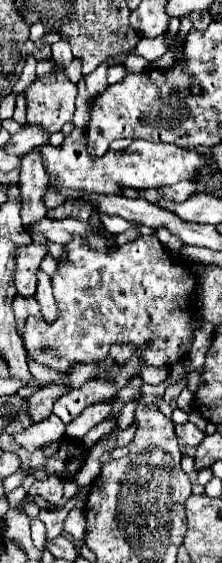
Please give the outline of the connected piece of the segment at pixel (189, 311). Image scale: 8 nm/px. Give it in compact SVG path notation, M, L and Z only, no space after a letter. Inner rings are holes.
M155 234L109 252L95 252L81 236L73 236L63 248L63 262L51 276L59 316L51 324L43 318L25 320L21 338L29 358L67 374L75 364L107 360L113 344L133 344L135 352L125 364L113 364L95 376L123 388L133 376L139 376L143 364L169 368L189 354L195 336L189 322L195 318L191 296L197 290L197 274L185 256L169 252Z

